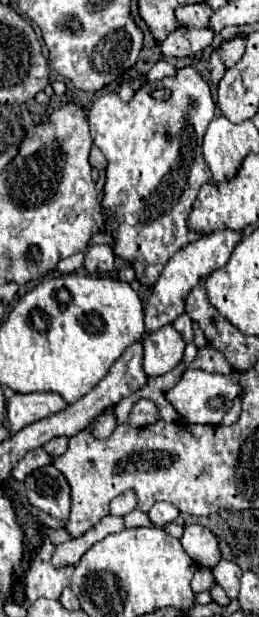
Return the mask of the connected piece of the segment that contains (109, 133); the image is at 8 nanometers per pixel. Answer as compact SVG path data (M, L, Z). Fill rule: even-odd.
M191 65L177 69L175 75L165 77L161 81L147 81L145 87L135 91L129 103L121 101L117 93L107 93L99 97L89 111L89 129L93 143L107 159L103 213L119 219L119 229L111 233L115 237L113 251L115 255L133 263L137 279L143 285L151 287L159 279L171 255L201 237L201 233L193 233L187 229L187 215L191 213L191 205L199 193L199 187L211 181L211 171L203 159L201 143L213 115L215 101L209 83ZM157 89L169 89L171 93L167 99L157 99L153 97L153 91Z

